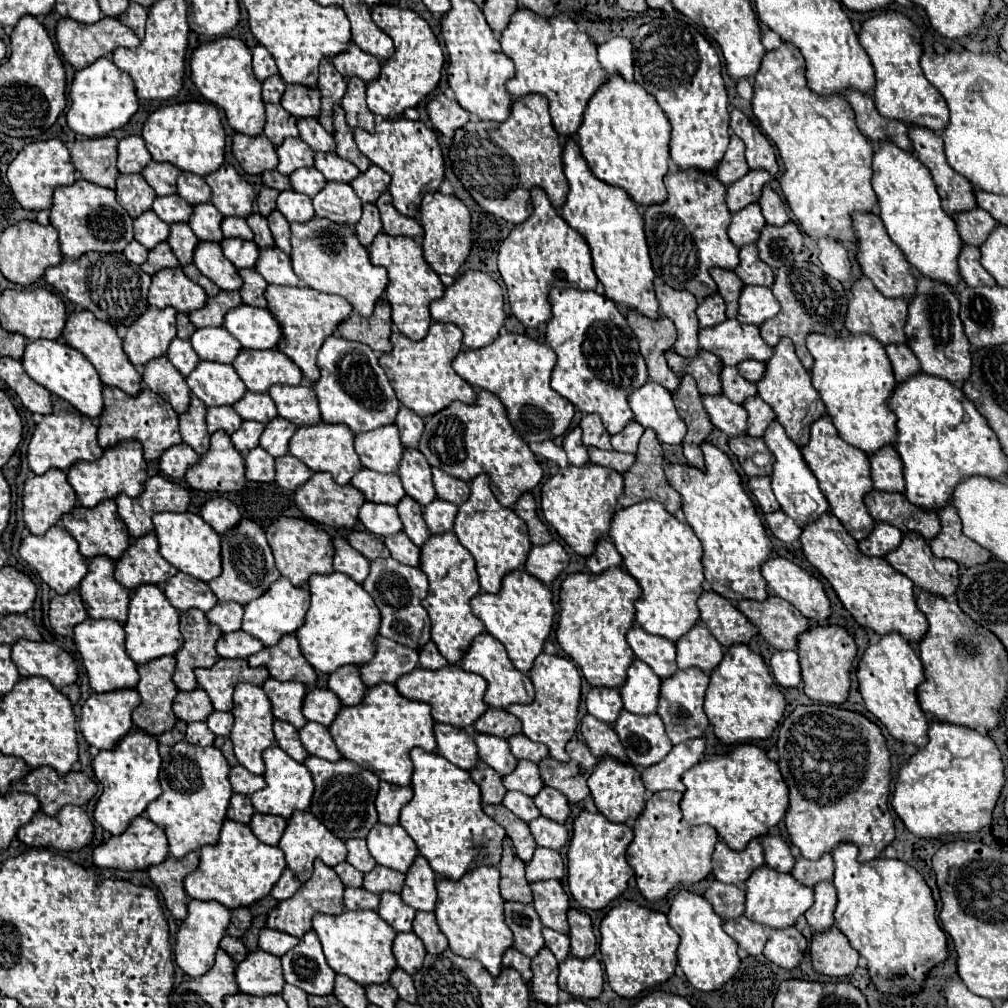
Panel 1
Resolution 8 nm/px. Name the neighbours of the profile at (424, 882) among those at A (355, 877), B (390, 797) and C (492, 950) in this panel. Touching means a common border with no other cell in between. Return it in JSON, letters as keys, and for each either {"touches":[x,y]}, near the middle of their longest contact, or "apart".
{"A":"apart","B":"apart","C":{"touches":[436,894]}}

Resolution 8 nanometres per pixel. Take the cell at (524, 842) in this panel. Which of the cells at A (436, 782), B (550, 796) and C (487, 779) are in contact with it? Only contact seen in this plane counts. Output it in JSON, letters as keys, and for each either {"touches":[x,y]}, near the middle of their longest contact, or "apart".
{"A":{"touches":[494,820]},"B":"apart","C":{"touches":[492,804]}}

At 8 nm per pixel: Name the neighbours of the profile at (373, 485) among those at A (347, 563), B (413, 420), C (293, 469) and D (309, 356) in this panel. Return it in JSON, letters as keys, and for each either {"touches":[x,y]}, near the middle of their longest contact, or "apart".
{"A":"apart","B":"apart","C":"apart","D":"apart"}

